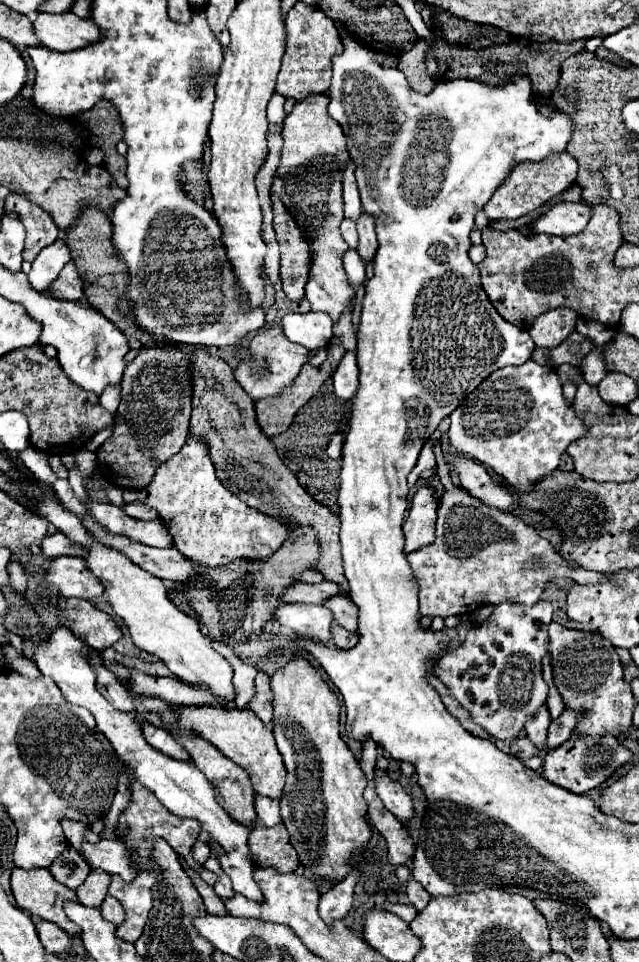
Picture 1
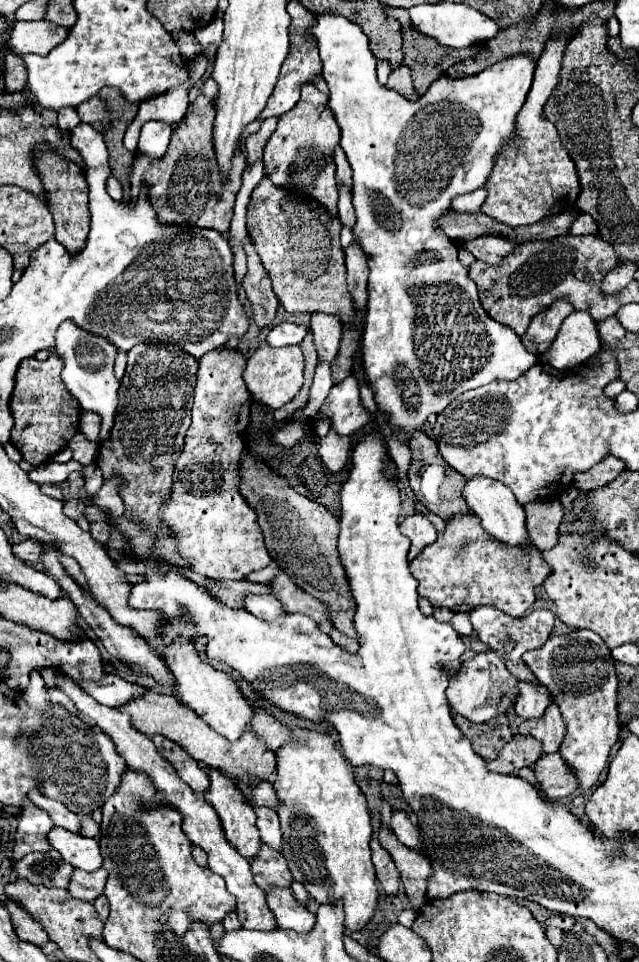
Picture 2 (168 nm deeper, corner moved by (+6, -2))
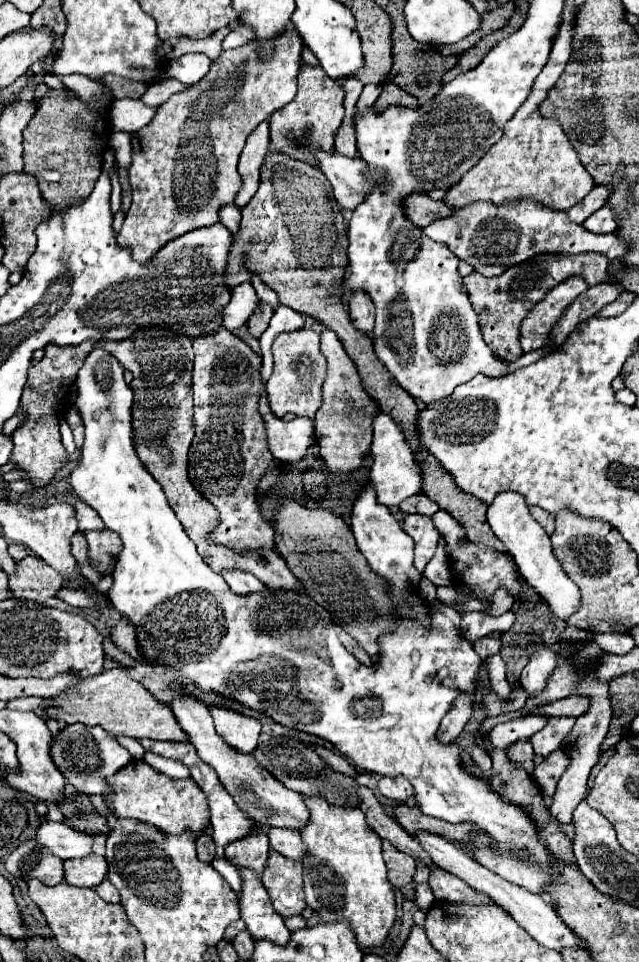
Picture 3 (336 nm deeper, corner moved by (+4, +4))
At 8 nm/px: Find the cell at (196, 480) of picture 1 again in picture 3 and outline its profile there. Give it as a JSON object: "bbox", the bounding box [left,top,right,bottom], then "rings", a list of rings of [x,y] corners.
{"bbox":[188,328,274,552],"rings":[[[220,328],[212,336],[196,338],[194,344],[194,372],[192,372],[192,390],[194,390],[194,426],[196,434],[190,446],[188,476],[192,486],[208,498],[208,502],[218,510],[218,526],[212,528],[208,540],[218,546],[228,546],[236,552],[252,552],[274,548],[274,530],[270,522],[262,516],[256,502],[256,486],[272,466],[272,452],[268,450],[264,422],[258,414],[258,396],[260,396],[260,356],[230,330]]]}

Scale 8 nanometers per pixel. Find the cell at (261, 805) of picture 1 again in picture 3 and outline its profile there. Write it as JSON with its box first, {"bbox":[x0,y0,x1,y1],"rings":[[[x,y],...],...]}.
{"bbox":[268,830,306,860],"rings":[[[268,830],[268,838],[270,838],[270,846],[284,854],[286,858],[294,858],[294,860],[300,860],[302,854],[306,852],[306,846],[300,838],[300,834],[296,830]]]}

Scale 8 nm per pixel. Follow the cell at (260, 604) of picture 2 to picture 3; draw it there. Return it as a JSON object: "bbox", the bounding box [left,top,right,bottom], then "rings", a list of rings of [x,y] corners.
{"bbox":[224,572,266,596],"rings":[[[224,572],[224,580],[230,586],[230,590],[234,594],[246,596],[246,594],[264,594],[266,586],[252,574],[244,574],[244,572]]]}

